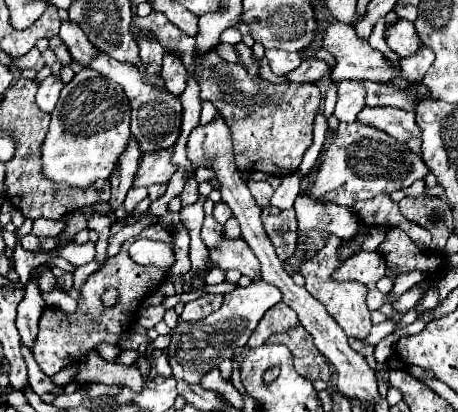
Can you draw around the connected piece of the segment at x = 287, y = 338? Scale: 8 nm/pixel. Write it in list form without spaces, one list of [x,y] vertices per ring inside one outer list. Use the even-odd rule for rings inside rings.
[[[297,325],[285,333],[279,335],[271,335],[267,339],[267,343],[283,343],[289,347],[291,355],[293,355],[293,367],[295,371],[299,371],[301,377],[309,379],[309,381],[325,381],[329,383],[331,379],[331,367],[327,365],[325,357],[321,353],[317,353],[315,345],[313,345],[313,337],[309,337],[309,333]]]

